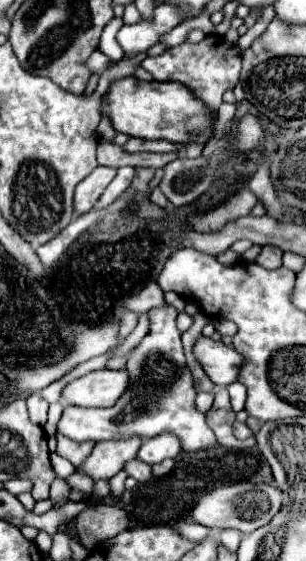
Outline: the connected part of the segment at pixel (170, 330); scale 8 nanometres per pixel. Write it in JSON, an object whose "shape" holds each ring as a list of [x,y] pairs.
{"shape":[[[160,306],[148,312],[150,332],[142,338],[142,342],[130,352],[124,370],[130,376],[130,386],[118,398],[112,408],[64,408],[62,420],[58,424],[58,432],[66,434],[76,442],[84,440],[114,440],[114,438],[130,438],[142,436],[152,438],[162,432],[172,432],[182,440],[184,452],[196,452],[200,448],[210,448],[216,444],[214,432],[206,424],[206,414],[196,410],[196,390],[192,374],[186,366],[184,350],[180,336],[182,332],[176,328],[178,310],[174,306]]]}

